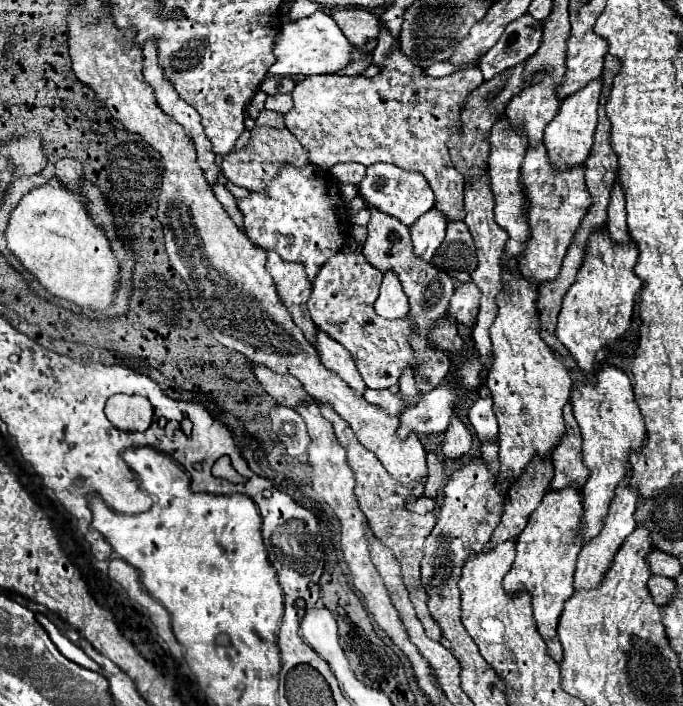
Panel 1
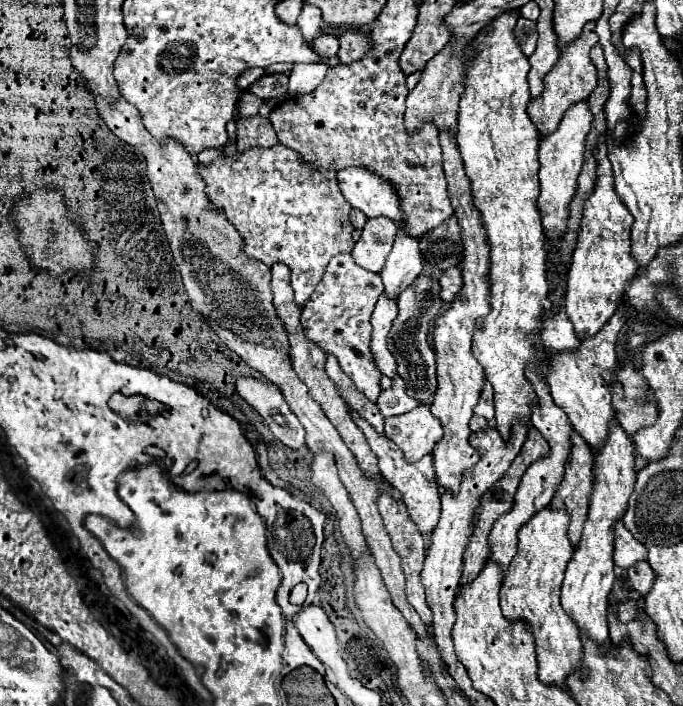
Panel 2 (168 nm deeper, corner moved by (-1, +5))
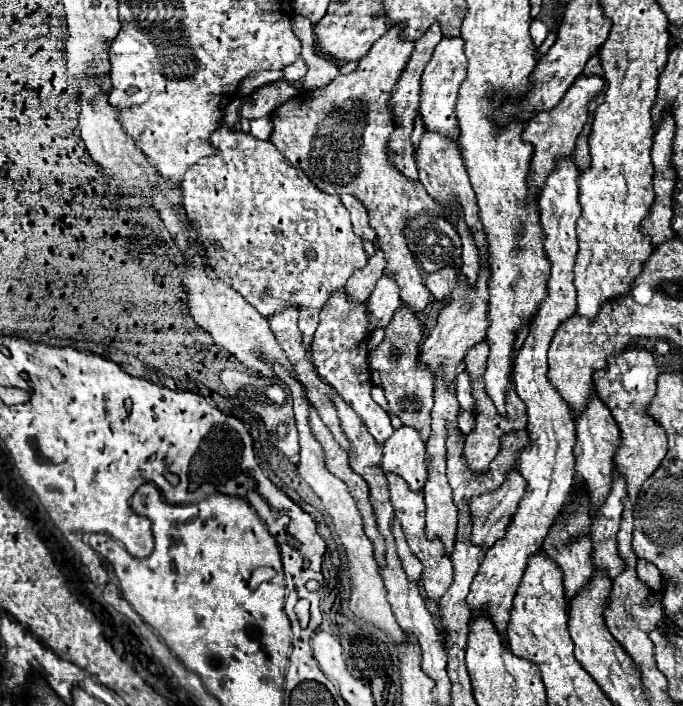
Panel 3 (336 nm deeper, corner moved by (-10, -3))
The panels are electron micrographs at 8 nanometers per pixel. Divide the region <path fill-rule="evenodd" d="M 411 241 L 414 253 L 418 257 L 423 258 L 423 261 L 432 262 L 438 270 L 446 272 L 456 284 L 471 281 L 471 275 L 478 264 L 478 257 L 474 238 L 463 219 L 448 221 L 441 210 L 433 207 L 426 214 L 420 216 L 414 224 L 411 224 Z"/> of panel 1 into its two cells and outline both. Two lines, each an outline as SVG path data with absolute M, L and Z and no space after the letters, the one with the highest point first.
M433 207L411 224L411 241L414 253L423 261L432 262L435 252L446 237L448 218L438 208Z
M463 219L449 221L446 237L435 252L432 263L438 270L446 272L456 284L471 281L478 257L474 238Z

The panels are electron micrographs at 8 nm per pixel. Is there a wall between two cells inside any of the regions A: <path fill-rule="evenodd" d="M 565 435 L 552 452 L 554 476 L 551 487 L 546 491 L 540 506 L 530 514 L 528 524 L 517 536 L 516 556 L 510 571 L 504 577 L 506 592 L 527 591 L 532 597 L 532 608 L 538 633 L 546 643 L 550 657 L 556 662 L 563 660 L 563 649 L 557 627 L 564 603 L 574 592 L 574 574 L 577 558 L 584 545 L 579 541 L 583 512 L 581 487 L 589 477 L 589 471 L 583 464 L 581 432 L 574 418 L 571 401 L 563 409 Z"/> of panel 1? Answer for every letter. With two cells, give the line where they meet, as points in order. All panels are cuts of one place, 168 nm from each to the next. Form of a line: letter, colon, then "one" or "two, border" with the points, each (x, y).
A: two, border (580, 487), (575, 481), (572, 481), (560, 489), (550, 488)

